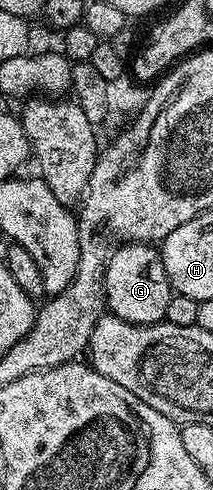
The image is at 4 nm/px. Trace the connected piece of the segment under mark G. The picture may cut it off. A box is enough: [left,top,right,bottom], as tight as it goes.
[104,242,174,326]

